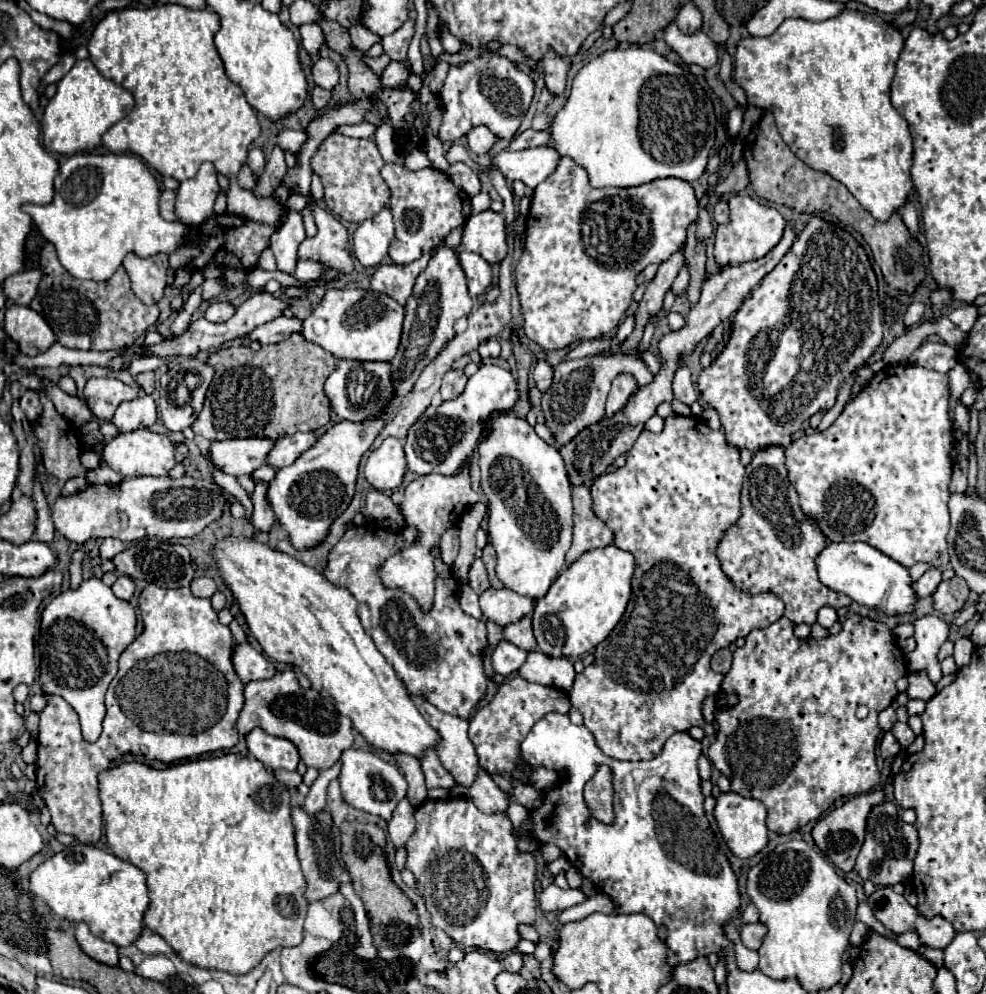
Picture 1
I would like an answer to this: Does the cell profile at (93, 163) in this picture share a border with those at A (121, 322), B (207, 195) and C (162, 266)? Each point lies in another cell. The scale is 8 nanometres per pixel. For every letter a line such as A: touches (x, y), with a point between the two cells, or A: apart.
A: touches (73, 275)
B: touches (181, 223)
C: touches (142, 256)

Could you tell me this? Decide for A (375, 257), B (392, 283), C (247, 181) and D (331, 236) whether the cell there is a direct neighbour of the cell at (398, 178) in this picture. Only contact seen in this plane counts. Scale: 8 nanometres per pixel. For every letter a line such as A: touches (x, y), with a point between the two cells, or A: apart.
A: touches (394, 228)
B: touches (414, 259)
C: apart
D: apart

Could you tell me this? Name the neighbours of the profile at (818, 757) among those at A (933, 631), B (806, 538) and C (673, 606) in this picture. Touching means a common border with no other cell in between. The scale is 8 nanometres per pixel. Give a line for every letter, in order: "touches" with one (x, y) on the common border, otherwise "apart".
A: touches (906, 661)
B: touches (789, 620)
C: touches (763, 626)

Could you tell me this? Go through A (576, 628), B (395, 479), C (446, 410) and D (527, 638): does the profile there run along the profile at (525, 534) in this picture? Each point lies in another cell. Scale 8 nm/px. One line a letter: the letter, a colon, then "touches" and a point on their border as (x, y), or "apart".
A: touches (552, 583)
B: apart
C: touches (488, 424)
D: apart

